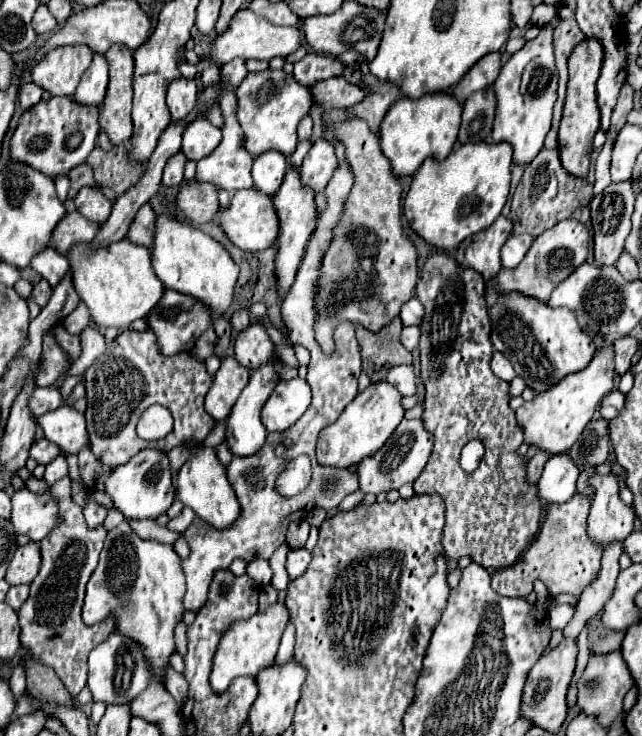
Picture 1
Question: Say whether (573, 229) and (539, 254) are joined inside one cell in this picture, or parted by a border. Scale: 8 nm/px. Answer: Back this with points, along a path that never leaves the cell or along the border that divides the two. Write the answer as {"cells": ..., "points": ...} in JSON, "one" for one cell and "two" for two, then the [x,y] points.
{"cells":"one","points":[[556,237]]}

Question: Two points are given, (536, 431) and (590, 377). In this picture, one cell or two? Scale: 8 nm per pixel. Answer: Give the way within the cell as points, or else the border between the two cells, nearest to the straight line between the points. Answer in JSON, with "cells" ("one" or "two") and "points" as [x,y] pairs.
{"cells":"one","points":[[549,418]]}

